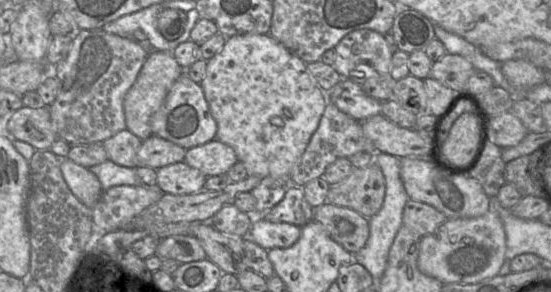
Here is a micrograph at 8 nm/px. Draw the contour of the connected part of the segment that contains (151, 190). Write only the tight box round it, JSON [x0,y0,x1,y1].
[85,186,163,254]

